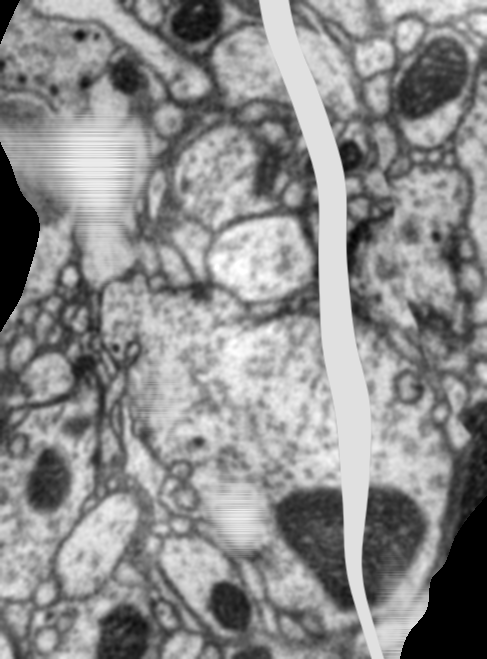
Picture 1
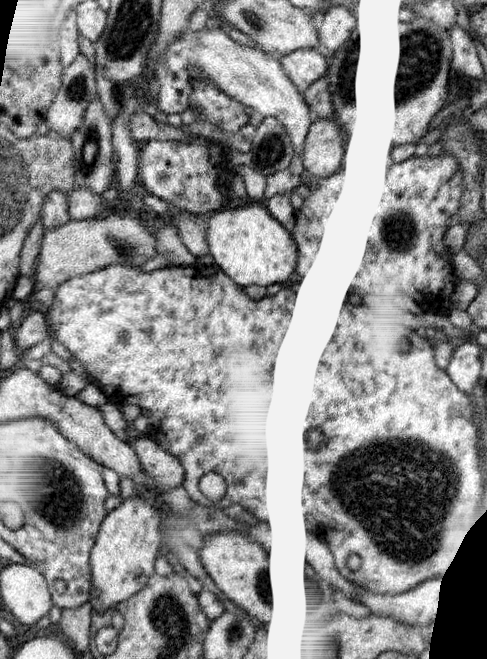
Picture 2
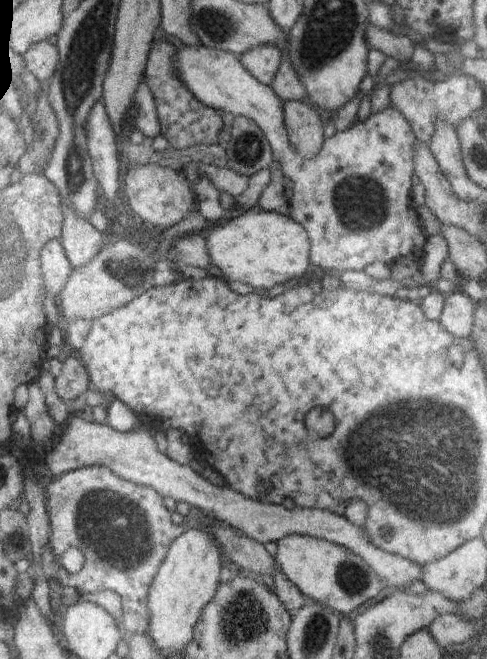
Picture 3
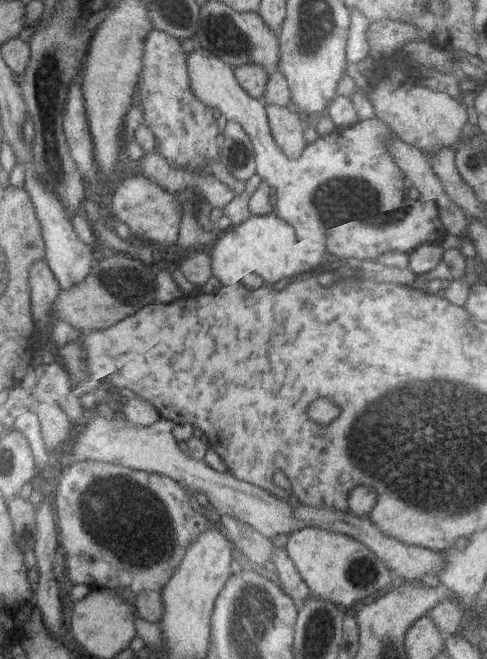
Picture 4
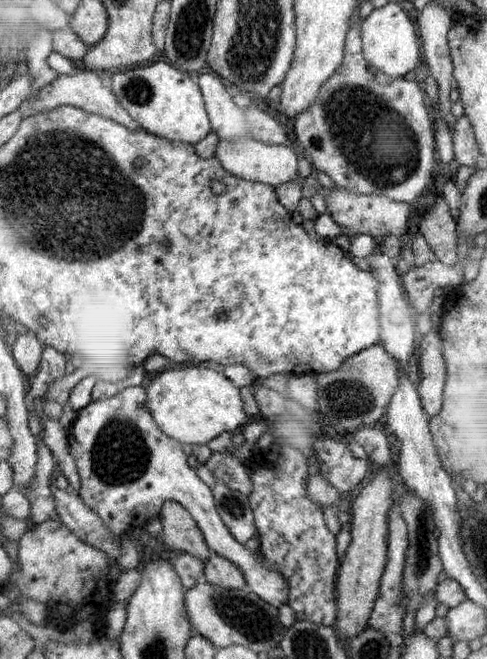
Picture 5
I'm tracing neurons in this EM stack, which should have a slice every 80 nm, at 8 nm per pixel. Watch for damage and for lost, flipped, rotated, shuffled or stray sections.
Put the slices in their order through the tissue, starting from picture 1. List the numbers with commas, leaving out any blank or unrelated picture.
1, 2, 3, 4, 5

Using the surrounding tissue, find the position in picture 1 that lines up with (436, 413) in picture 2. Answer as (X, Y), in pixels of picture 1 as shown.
(425, 466)

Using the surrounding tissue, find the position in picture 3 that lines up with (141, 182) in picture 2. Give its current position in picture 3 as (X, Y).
(124, 207)

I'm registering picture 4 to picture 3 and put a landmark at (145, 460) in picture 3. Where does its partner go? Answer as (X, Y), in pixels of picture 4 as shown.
(163, 453)

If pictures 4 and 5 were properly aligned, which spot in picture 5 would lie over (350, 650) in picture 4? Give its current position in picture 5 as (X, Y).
(156, 19)

